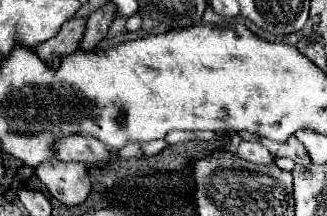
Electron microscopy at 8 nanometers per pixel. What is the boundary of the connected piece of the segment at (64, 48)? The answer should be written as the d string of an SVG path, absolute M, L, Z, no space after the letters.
M81 17L69 19L53 39L49 39L47 43L41 43L35 49L35 53L39 53L39 59L49 61L49 65L51 65L51 63L59 63L59 57L75 53L79 47L79 41L83 37L85 23L87 23L87 19L81 19Z

